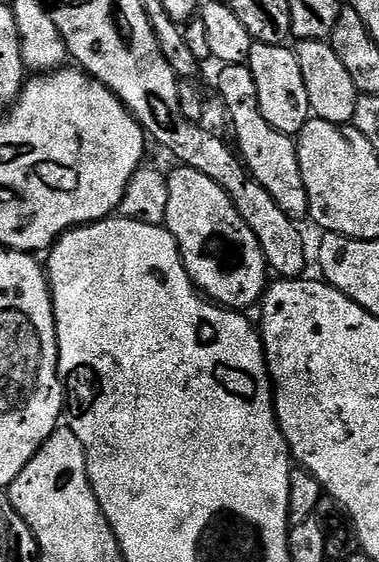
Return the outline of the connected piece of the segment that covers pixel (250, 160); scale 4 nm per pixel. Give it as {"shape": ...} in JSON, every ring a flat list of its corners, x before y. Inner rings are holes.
{"shape":[[230,63,219,68,220,76,216,79,216,87,224,98,224,107,232,118,232,131,236,134,238,154,244,161,248,172,278,201,278,207,291,219,307,220,308,198,306,197,306,181,302,181,302,165,298,165,296,139,291,135,283,135,266,117,262,117,262,109,258,101,258,85,254,81,254,73,247,65]]}

